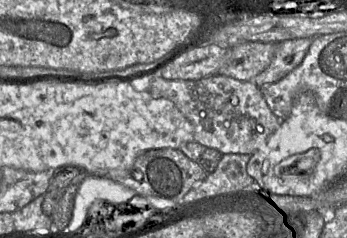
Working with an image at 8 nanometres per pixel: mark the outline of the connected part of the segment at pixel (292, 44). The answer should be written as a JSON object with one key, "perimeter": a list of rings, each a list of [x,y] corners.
{"perimeter":[[[299,38],[278,43],[271,64],[251,82],[258,86],[277,82],[299,66],[307,55],[313,38]]]}

